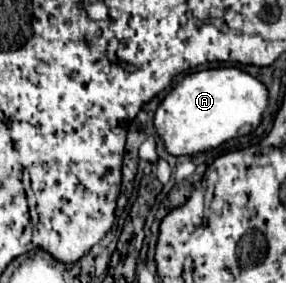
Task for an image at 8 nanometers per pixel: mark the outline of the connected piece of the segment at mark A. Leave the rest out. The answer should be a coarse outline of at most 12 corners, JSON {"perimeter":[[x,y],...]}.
{"perimeter":[[239,68],[187,74],[159,104],[169,154],[255,130],[267,86]]}

